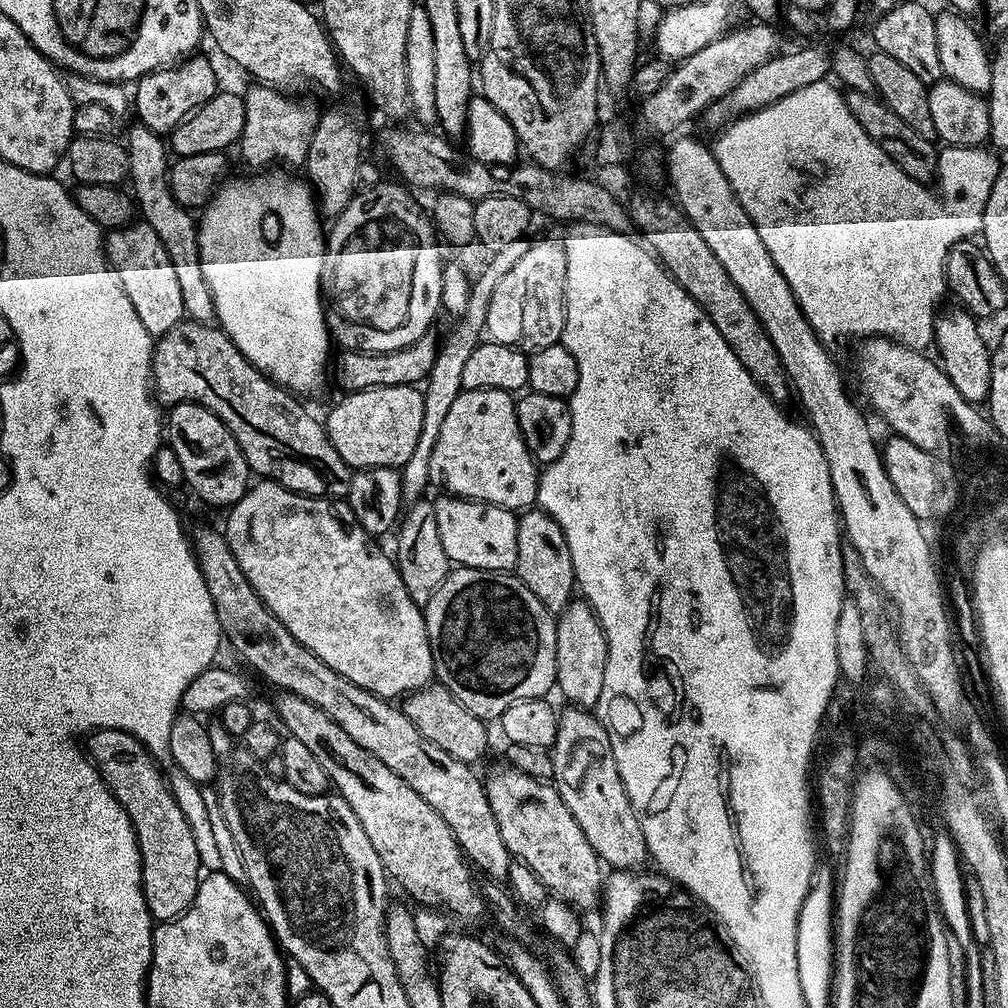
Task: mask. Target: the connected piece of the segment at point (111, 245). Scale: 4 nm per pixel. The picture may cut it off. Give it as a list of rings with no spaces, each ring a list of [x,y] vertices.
[[[143,222],[125,224],[122,228],[111,229],[104,237],[104,254],[109,264],[116,271],[126,298],[134,302],[134,311],[142,318],[142,326],[153,338],[165,334],[181,320],[185,319],[182,289],[178,286],[178,277],[170,263],[170,254],[162,246],[162,238]]]

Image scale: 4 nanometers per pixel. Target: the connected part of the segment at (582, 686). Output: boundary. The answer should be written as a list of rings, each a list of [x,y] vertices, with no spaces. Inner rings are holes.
[[[573,599],[559,613],[556,620],[556,683],[562,695],[568,699],[569,705],[595,709],[602,694],[602,678],[606,678],[606,658],[608,657],[608,643],[606,634],[592,613],[592,607],[583,599]]]

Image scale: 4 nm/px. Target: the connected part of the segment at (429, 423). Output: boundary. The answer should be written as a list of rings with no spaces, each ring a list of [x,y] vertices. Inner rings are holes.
[[[527,239],[515,240],[510,242],[509,245],[502,246],[493,251],[493,256],[490,262],[487,264],[486,268],[481,272],[480,276],[472,283],[470,299],[467,302],[467,308],[461,315],[455,324],[456,328],[452,329],[450,334],[447,336],[445,342],[443,340],[442,345],[437,349],[436,358],[434,366],[431,368],[431,373],[428,375],[423,387],[423,422],[422,431],[418,436],[418,443],[414,448],[414,453],[411,454],[410,458],[407,459],[404,466],[400,470],[400,481],[402,482],[402,494],[405,501],[415,502],[421,499],[427,492],[425,490],[429,489],[429,466],[430,466],[430,456],[434,450],[434,443],[438,440],[438,433],[442,428],[443,419],[446,418],[447,411],[450,410],[451,403],[456,399],[457,394],[462,391],[461,378],[462,369],[466,366],[466,361],[470,358],[470,354],[474,352],[477,346],[482,342],[485,330],[486,330],[486,314],[489,313],[490,299],[491,295],[494,294],[494,289],[498,286],[499,279],[503,277],[526,254],[529,250],[529,241]]]

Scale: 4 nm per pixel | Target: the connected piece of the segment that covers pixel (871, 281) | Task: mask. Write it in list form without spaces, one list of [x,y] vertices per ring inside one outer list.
[[[827,79],[803,86],[792,94],[786,94],[780,101],[750,112],[734,119],[717,135],[714,143],[716,161],[722,166],[722,174],[730,182],[738,202],[750,214],[754,226],[761,236],[766,250],[774,258],[778,270],[782,270],[782,278],[794,290],[794,298],[800,303],[800,309],[808,315],[810,326],[816,332],[816,337],[832,346],[835,340],[844,340],[847,336],[888,337],[906,347],[927,349],[933,343],[935,322],[938,317],[936,307],[940,304],[944,292],[946,296],[946,277],[944,267],[948,252],[959,240],[975,237],[982,229],[982,218],[986,210],[986,202],[992,193],[996,176],[1000,172],[1001,161],[996,160],[997,153],[984,146],[974,148],[953,148],[944,146],[939,149],[937,158],[938,183],[940,182],[940,200],[931,192],[932,188],[911,180],[906,173],[883,150],[871,140],[870,135],[859,125],[858,119],[848,109],[845,93],[835,83],[828,84]]]

